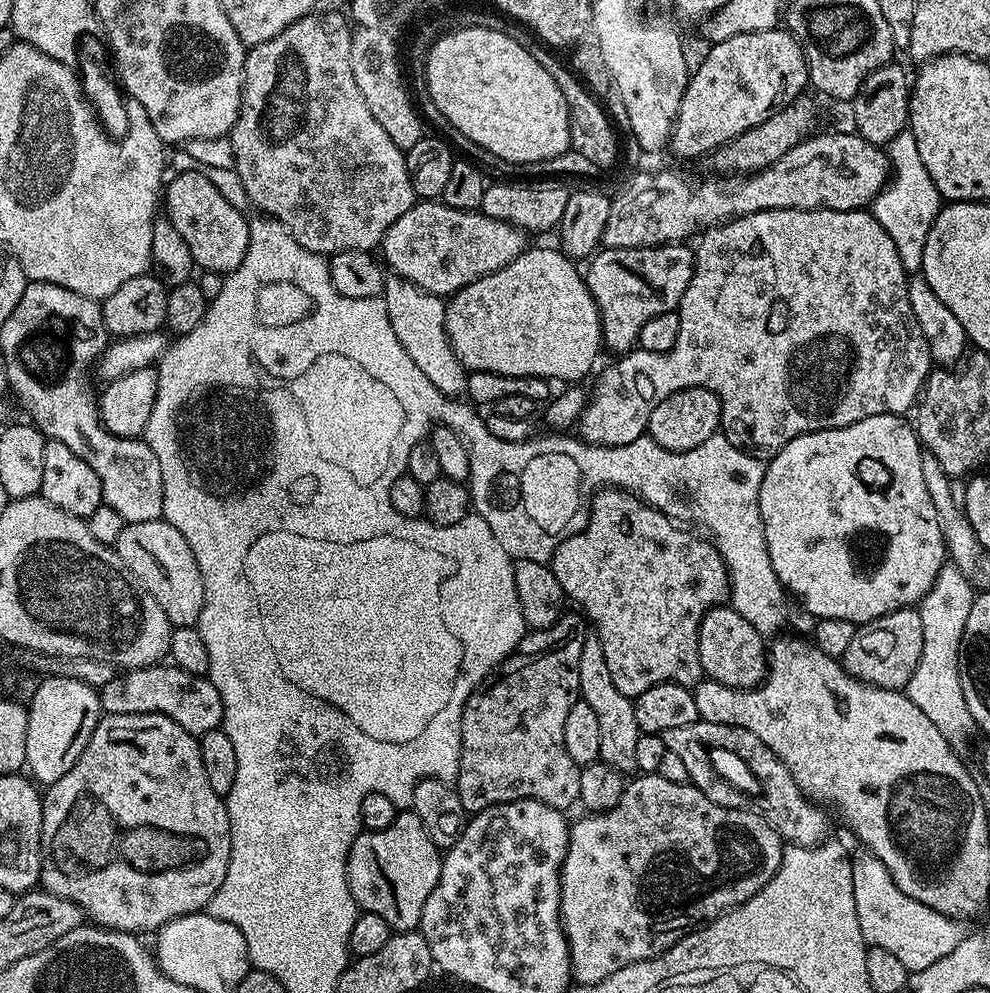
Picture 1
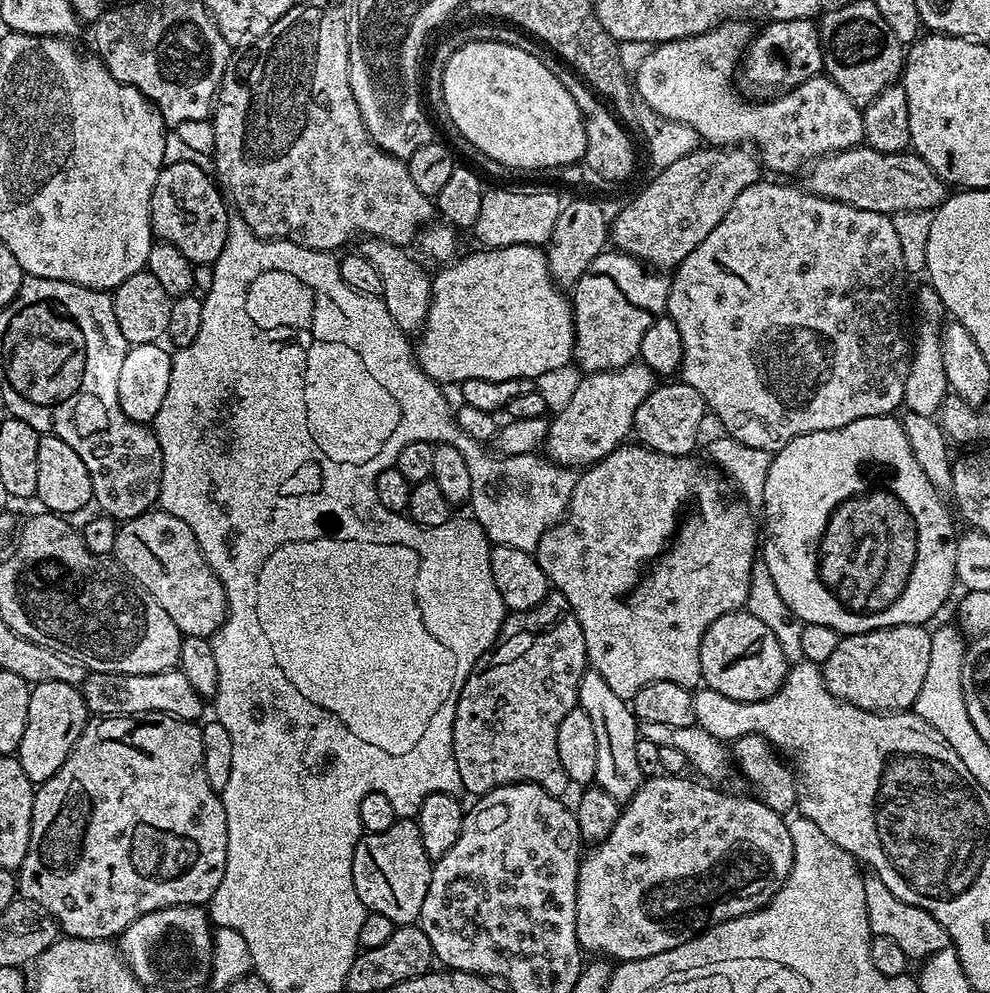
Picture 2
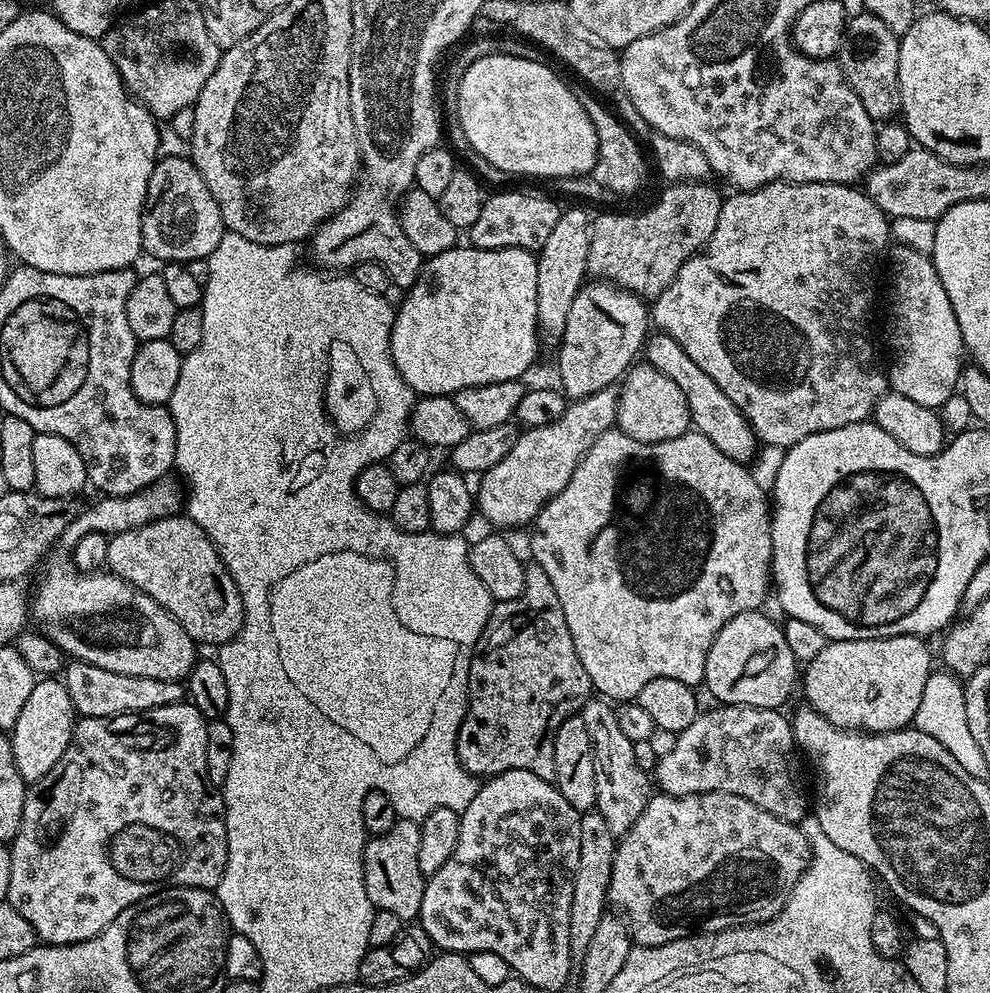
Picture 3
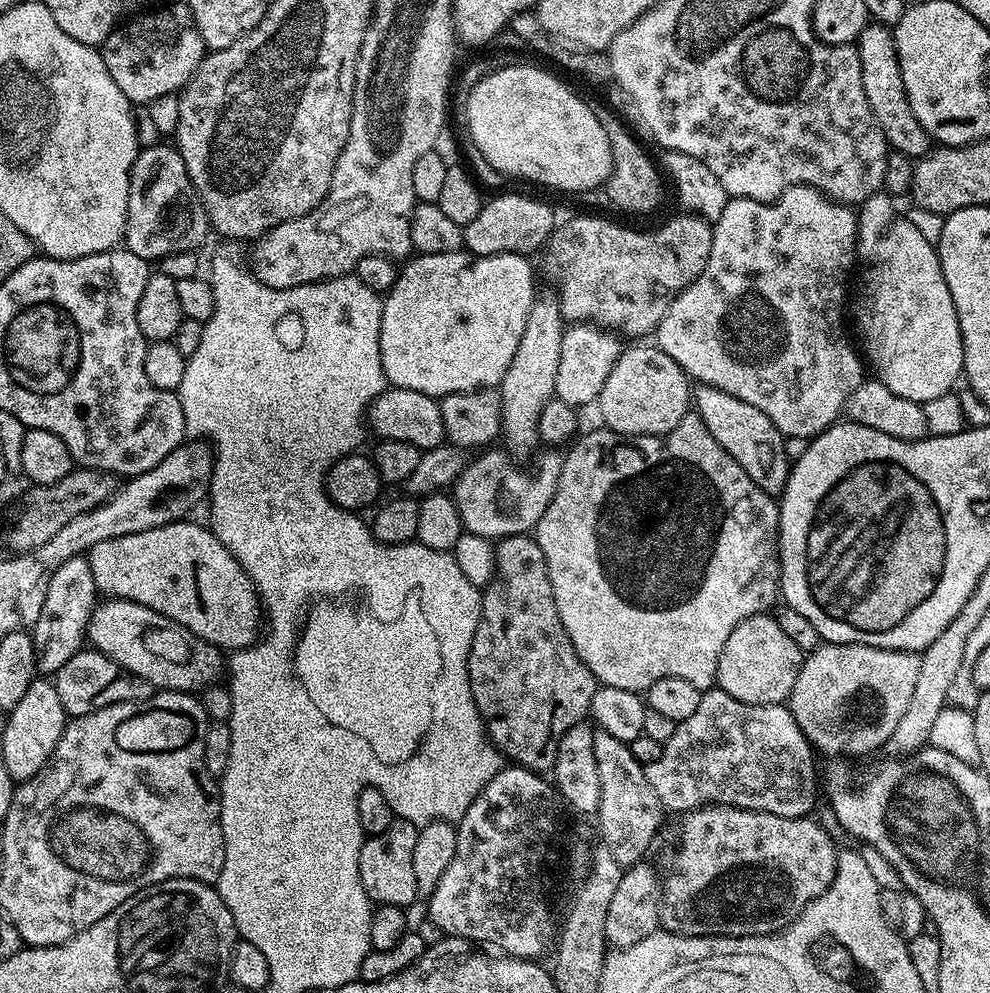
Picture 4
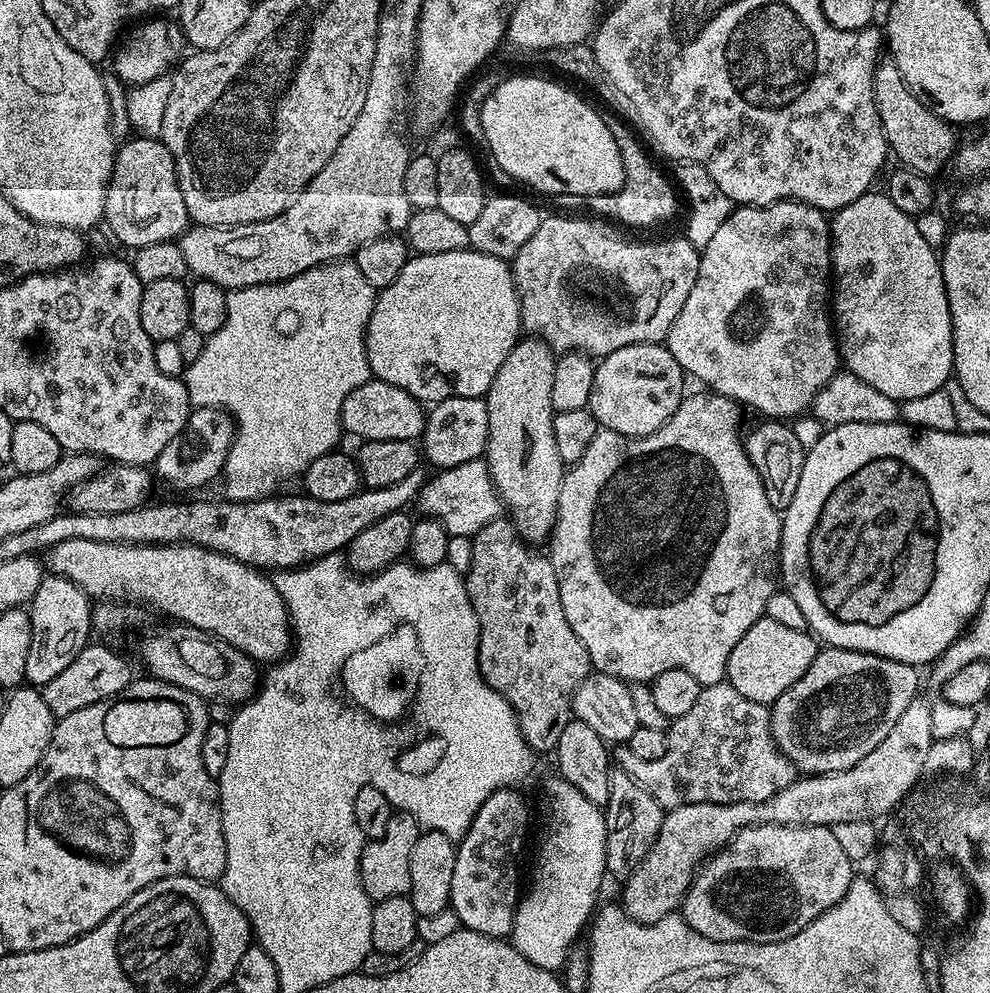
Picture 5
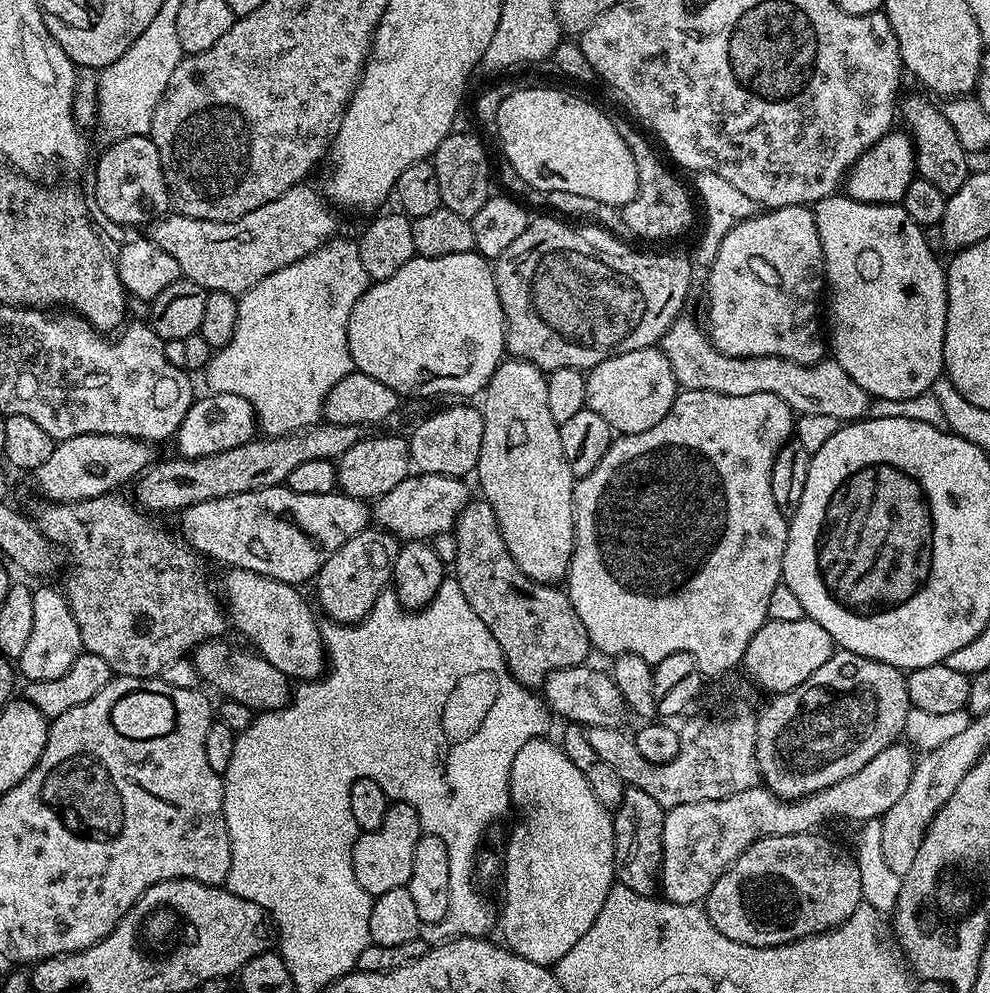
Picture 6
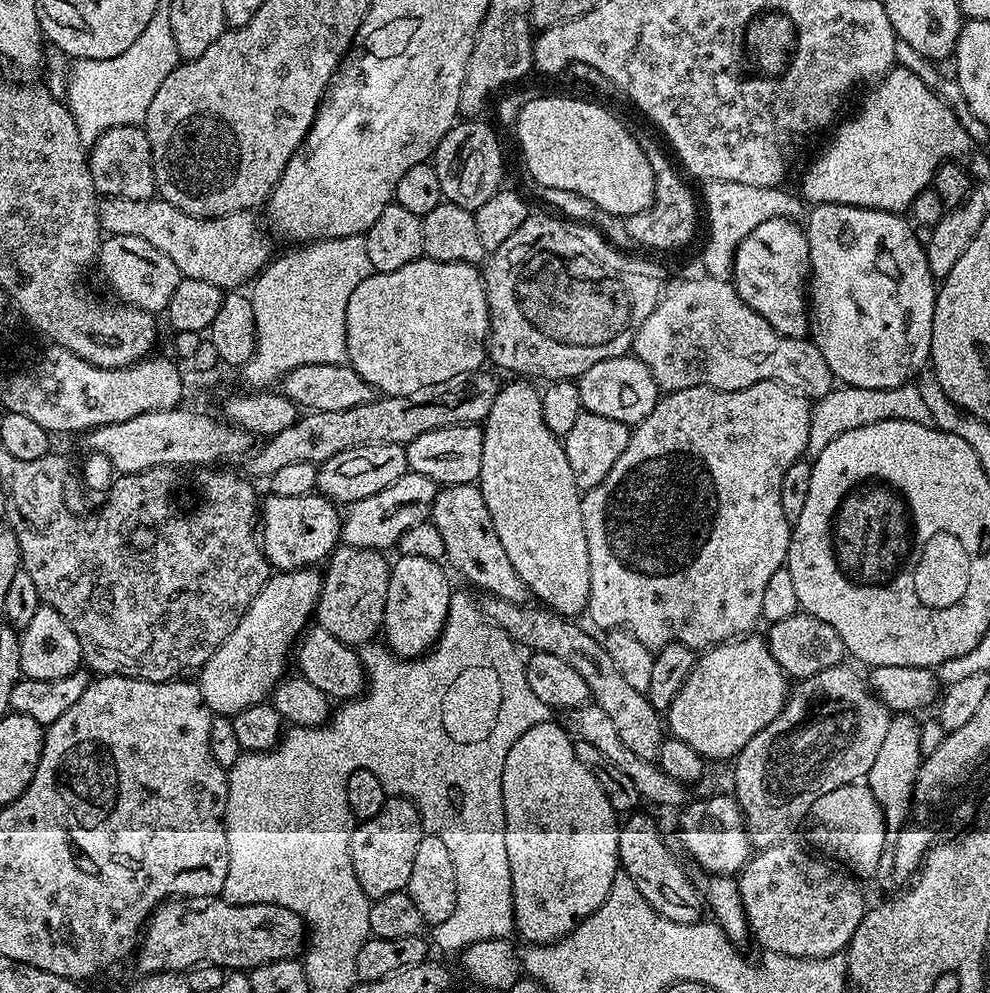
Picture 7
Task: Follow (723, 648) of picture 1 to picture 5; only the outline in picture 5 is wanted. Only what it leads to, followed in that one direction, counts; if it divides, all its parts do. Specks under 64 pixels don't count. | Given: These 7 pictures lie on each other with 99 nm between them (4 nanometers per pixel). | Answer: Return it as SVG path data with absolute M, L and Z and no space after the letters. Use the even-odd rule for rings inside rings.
M763 615L746 630L746 634L742 634L738 646L730 650L726 683L734 686L742 698L771 706L798 682L798 678L802 678L802 674L806 674L806 670L810 670L810 662L814 662L817 651L818 640L811 631L794 630Z

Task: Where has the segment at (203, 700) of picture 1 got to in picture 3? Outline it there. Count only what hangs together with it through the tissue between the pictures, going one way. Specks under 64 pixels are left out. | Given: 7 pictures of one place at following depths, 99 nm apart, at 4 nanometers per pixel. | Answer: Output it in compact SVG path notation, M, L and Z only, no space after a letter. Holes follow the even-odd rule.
M72 660L63 669L62 679L66 686L66 694L70 694L70 702L74 702L77 713L81 717L113 717L120 716L124 712L145 712L154 706L181 703L186 696L183 683L174 680L114 674L114 670L102 670L102 666L94 666L90 662L81 660Z

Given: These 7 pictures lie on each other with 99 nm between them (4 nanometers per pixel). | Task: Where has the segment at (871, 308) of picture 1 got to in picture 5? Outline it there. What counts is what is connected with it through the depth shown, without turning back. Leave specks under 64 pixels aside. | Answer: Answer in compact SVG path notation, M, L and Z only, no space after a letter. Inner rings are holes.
M779 200L765 208L737 207L701 251L698 278L665 345L691 379L701 380L717 396L729 396L741 406L749 404L764 418L788 422L801 417L811 409L818 390L842 368L830 315L831 276L830 220L819 208L798 200ZM487 459L462 462L462 466L441 468L422 486L418 505L425 517L438 520L449 536L476 536L486 522L501 519L502 501L490 478Z

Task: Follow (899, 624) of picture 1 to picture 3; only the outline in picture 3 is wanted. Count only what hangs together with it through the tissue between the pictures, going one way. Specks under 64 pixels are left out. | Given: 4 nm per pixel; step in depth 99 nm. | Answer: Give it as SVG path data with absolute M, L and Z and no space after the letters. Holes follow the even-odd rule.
M891 636L891 638L866 638L865 640L834 640L829 642L826 650L818 654L802 672L802 688L804 684L804 696L807 707L813 708L822 718L826 718L834 726L849 730L859 730L862 732L893 732L899 728L907 728L912 724L914 714L918 714L918 702L922 702L922 690L926 690L928 677L934 671L932 665L932 652L928 649L929 641L919 636Z

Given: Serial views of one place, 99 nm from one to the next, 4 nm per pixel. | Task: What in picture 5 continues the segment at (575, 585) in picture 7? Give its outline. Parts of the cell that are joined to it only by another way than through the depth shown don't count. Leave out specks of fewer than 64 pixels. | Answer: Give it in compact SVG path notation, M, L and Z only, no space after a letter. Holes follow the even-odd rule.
M521 338L506 354L506 362L498 366L498 374L494 374L494 382L490 382L486 393L488 413L490 414L490 434L486 459L490 478L500 495L503 507L508 508L510 519L515 524L518 534L529 545L543 545L552 535L552 527L556 524L558 510L558 494L562 490L566 465L558 458L558 445L554 443L554 426L552 417L554 409L550 402L550 393L554 386L554 366L556 356L543 340Z

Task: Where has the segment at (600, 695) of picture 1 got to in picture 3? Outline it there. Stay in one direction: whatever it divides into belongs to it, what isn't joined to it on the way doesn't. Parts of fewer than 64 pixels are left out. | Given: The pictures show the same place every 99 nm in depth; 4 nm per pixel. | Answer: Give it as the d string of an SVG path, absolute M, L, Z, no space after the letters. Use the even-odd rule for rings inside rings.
M604 698L589 699L582 709L586 722L586 734L590 734L590 742L594 750L595 811L606 818L610 830L619 838L631 830L638 822L638 818L642 818L642 812L646 810L648 797L653 795L654 788L650 783L649 773L644 772L642 766L638 766L637 760L634 759L634 741L626 738L626 734L622 732L616 714L617 709ZM648 780L650 785L648 785Z

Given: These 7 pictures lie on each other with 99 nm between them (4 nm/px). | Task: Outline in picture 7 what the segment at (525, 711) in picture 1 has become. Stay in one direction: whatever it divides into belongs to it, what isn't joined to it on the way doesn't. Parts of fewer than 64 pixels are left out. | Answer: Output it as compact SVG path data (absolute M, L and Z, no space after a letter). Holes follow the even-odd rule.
M450 484L441 487L432 503L430 522L438 526L438 534L442 534L442 542L446 542L447 563L452 563L474 587L481 588L488 596L497 596L499 600L524 602L529 599L530 593L522 578L518 578L518 570L510 566L510 557L506 555L506 550L502 550L502 542L498 542L498 533L494 531L490 510L486 510L486 498L482 498L476 484Z

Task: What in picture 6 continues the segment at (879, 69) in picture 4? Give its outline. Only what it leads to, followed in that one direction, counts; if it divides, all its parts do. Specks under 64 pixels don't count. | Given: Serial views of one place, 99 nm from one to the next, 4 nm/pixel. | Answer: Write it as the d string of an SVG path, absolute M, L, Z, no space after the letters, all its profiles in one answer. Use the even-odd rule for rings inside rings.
M927 95L924 96L908 96L905 100L903 97L898 104L898 116L901 121L904 119L903 127L910 133L910 148L913 153L916 151L919 179L931 182L937 190L942 190L944 196L950 197L959 190L962 182L966 182L970 171L970 156L964 151L961 142L958 142L958 137L943 111L939 107L935 108L927 100Z

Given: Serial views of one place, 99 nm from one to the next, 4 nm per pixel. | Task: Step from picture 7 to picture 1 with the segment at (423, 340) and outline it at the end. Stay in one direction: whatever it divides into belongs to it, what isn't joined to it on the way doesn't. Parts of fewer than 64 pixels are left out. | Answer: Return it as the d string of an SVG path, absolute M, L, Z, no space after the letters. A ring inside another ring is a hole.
M525 248L514 262L470 282L447 301L446 334L465 369L507 376L542 376L549 382L580 382L592 367L597 367L596 355L602 352L600 311L581 269L579 272L569 257L552 248Z

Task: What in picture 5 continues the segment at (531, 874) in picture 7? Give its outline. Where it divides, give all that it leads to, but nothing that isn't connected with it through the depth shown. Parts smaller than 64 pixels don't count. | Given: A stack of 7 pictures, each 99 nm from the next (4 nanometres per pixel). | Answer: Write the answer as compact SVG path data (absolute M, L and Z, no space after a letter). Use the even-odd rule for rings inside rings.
M553 778L548 784L548 812L552 815L552 821L540 844L541 852L536 856L536 881L529 888L527 885L523 889L520 901L516 903L510 943L518 950L518 954L522 954L522 958L526 958L526 962L534 962L534 966L556 972L563 969L564 959L579 941L576 939L579 938L580 931L582 936L598 908L596 899L600 896L600 887L603 886L608 871L606 822L601 805L590 802L586 794L559 778Z

